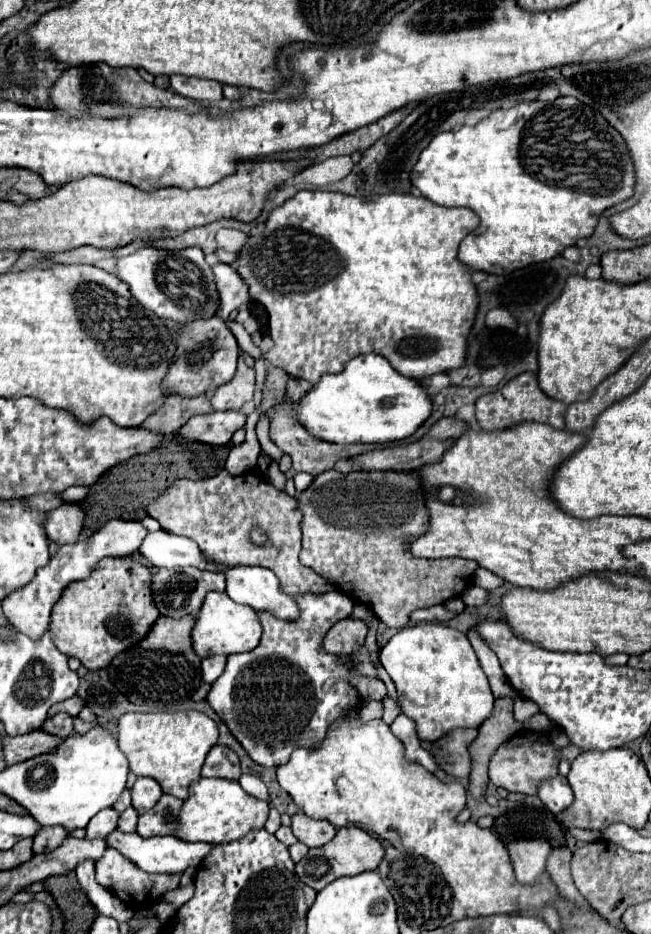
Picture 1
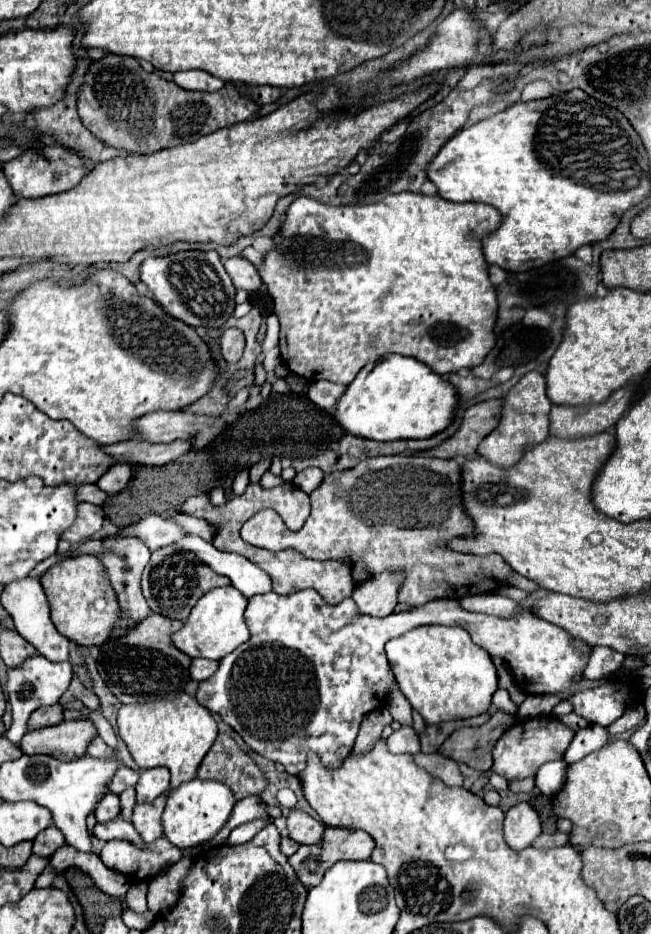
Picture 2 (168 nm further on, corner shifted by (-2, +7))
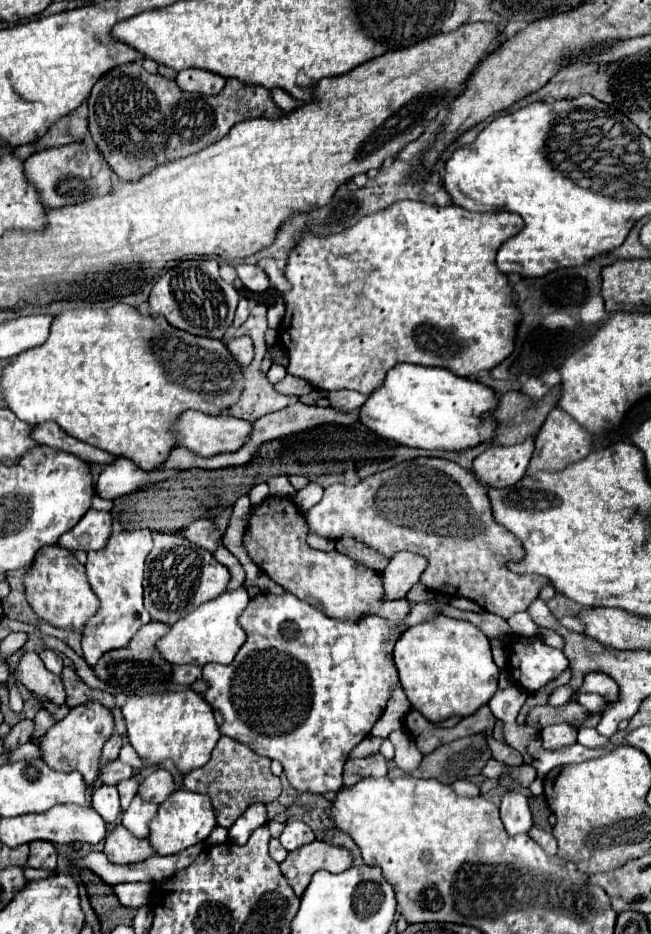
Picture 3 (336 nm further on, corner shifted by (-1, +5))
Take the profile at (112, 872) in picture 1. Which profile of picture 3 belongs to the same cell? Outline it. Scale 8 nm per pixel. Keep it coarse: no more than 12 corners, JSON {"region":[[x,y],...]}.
{"region":[[122,824],[106,836],[112,864],[134,864],[154,856],[146,838]]}

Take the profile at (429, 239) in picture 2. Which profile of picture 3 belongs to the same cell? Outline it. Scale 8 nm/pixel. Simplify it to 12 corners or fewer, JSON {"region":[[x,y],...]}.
{"region":[[402,200],[304,234],[288,372],[370,394],[514,352],[512,212]]}

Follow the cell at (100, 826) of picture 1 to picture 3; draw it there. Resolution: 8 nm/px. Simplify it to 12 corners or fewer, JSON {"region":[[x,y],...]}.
{"region":[[116,786],[92,792],[92,808],[114,822],[122,810]]}

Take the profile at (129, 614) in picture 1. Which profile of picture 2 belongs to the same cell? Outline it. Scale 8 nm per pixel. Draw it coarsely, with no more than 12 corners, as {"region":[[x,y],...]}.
{"region":[[83,554],[41,576],[57,632],[103,646],[123,618],[107,568]]}

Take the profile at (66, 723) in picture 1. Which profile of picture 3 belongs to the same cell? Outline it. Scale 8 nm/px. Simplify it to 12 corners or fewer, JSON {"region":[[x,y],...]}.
{"region":[[22,720],[2,740],[6,750],[26,744],[34,722]]}

